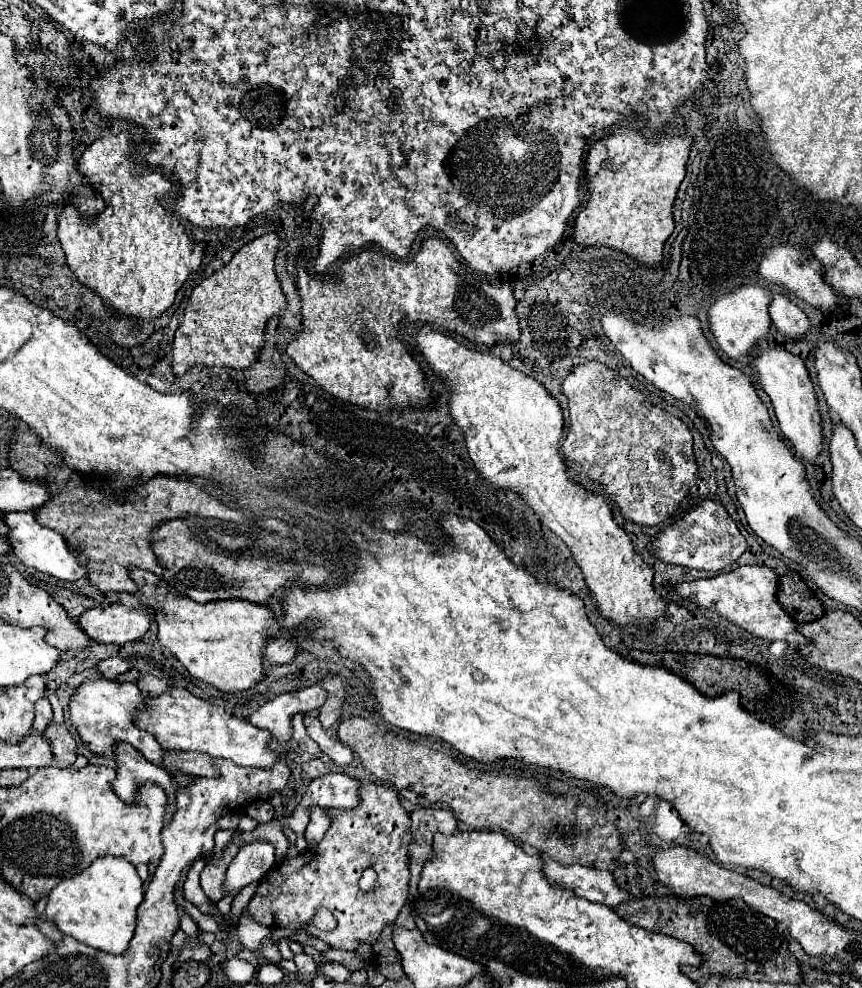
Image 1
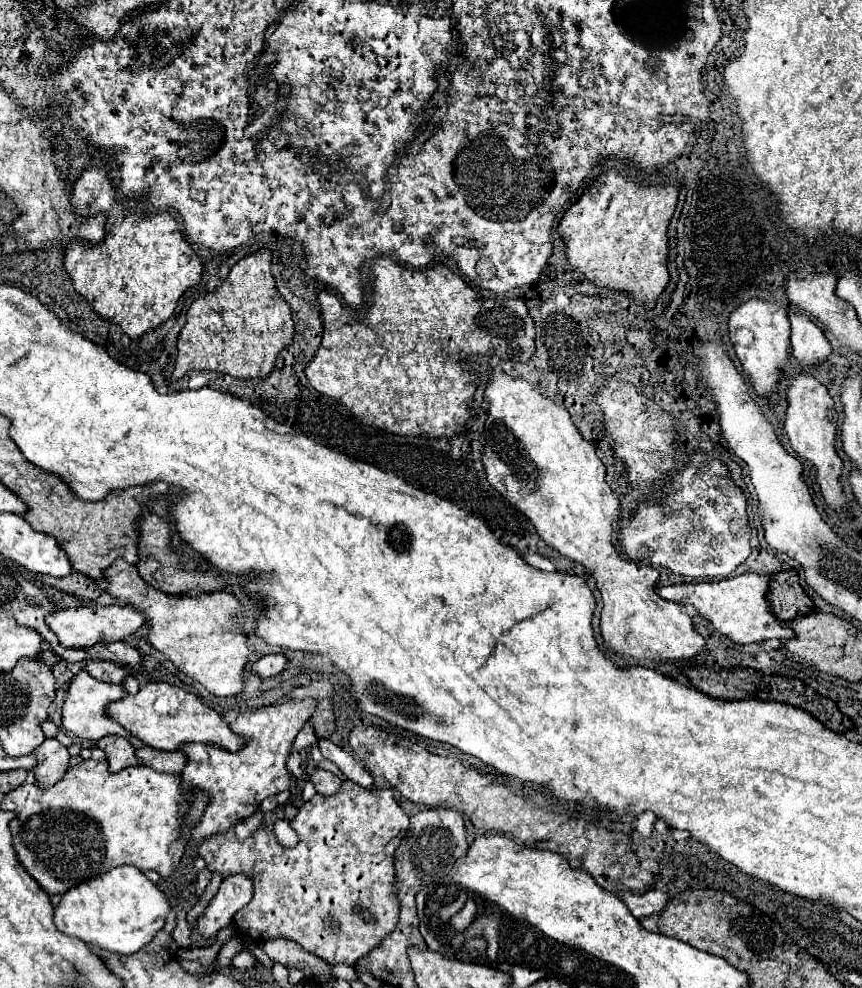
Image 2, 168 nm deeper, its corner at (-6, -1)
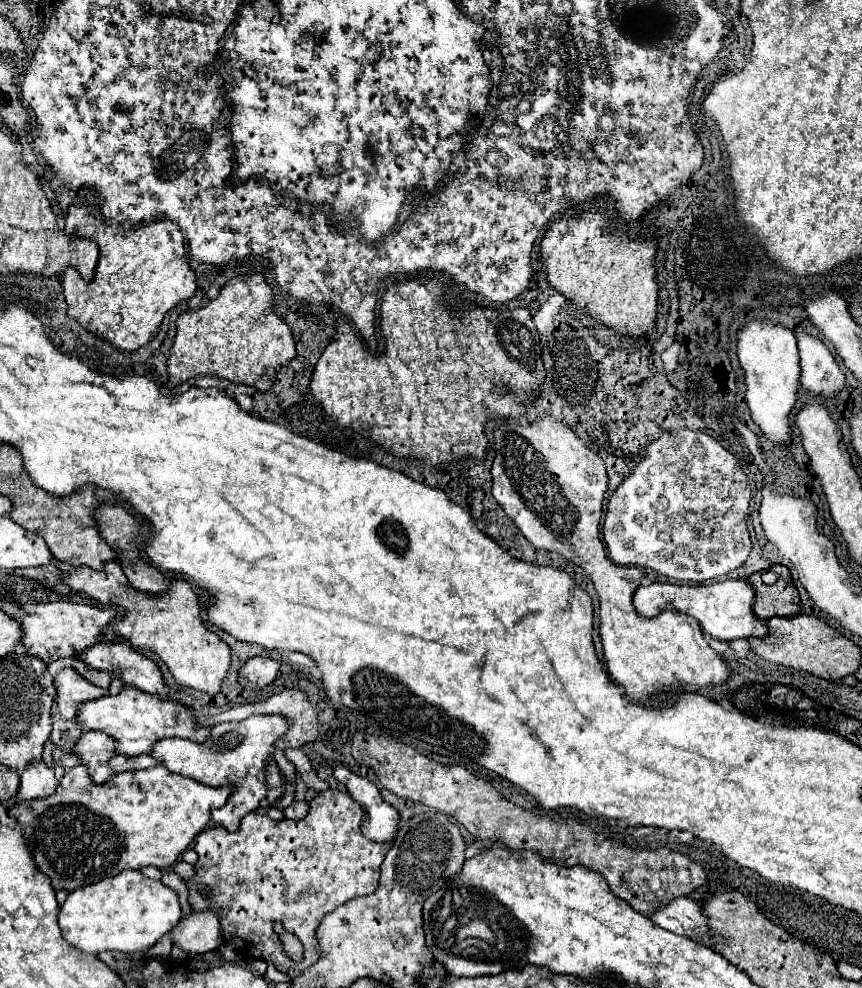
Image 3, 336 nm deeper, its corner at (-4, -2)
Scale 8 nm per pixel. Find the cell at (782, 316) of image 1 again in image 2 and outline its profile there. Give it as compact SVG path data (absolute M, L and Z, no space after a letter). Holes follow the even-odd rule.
M789 315L791 321L791 347L793 357L805 367L811 369L821 365L831 355L831 345L823 331L805 315Z

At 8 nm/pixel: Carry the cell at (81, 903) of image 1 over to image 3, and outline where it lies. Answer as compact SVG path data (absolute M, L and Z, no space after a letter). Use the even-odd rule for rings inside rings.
M125 870L113 878L77 888L71 892L59 912L63 938L83 952L125 952L145 954L155 942L181 920L177 892L163 882L147 878L139 870Z

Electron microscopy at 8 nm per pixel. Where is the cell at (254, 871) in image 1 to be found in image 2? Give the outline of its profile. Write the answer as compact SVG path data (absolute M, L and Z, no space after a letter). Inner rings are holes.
M231 875L223 879L219 893L211 899L209 907L199 915L195 931L203 939L215 939L217 933L233 923L233 915L251 901L253 885L247 875Z

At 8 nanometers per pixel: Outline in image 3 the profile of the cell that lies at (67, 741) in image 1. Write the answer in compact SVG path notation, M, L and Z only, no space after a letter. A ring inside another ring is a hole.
M33 760L21 772L21 786L19 786L19 800L33 800L49 796L57 786L57 778L53 768L47 766L43 760Z

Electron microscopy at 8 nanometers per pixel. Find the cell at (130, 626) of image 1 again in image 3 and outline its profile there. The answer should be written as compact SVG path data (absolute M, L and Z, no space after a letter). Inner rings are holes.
M49 602L49 604L21 604L19 622L23 626L23 644L29 654L41 658L45 664L57 658L77 656L79 652L95 646L103 630L117 618L117 610L101 610L97 606L73 604L73 602Z

